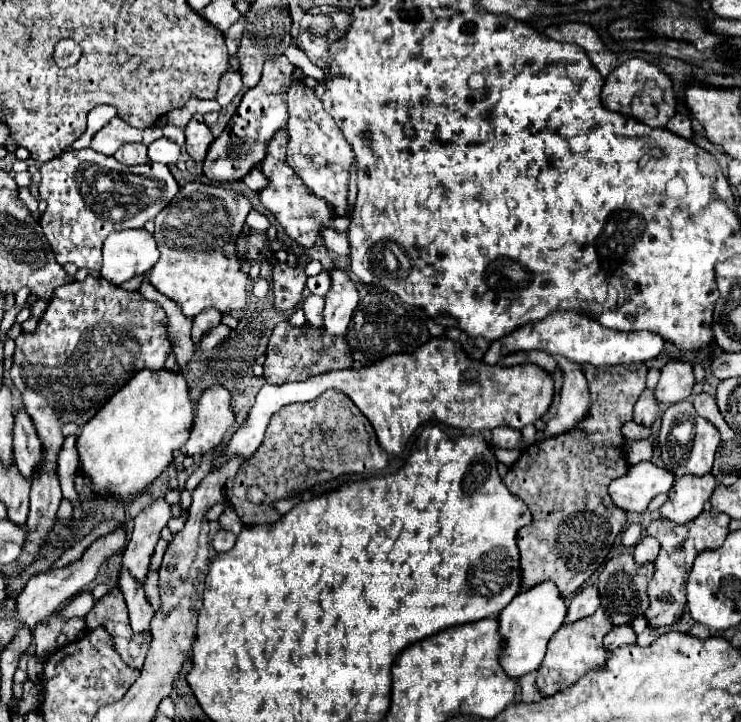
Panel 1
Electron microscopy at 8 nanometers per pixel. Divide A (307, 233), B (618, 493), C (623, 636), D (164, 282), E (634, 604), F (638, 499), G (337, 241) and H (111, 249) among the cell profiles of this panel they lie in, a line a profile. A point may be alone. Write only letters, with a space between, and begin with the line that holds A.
A
B F
C
D
E
G
H

